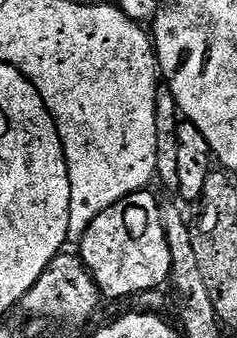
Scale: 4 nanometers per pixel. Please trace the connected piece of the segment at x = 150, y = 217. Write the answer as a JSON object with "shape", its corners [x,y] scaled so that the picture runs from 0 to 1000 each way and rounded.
{"shape":[[[629,565],[557,571],[451,612],[376,663],[333,728],[342,775],[426,855],[430,882],[561,879],[709,834],[722,749],[679,657],[679,607]]]}

